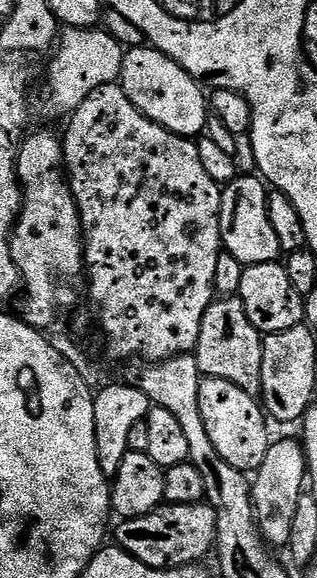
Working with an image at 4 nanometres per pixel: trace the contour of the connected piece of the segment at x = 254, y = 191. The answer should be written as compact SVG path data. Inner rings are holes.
M241 174L236 180L224 185L221 194L221 246L242 266L250 264L271 264L282 255L279 237L271 227L269 217L270 189L266 181L257 174Z

